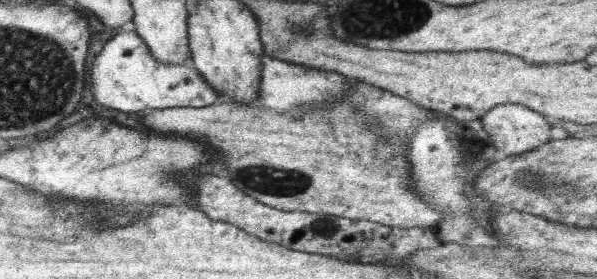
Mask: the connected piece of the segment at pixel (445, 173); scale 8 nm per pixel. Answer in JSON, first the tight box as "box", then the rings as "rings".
{"box":[406,114,499,248],"rings":[[[441,114],[436,118],[429,118],[420,125],[416,134],[413,134],[406,147],[406,157],[412,165],[412,183],[414,189],[420,193],[422,199],[430,201],[436,209],[444,213],[445,219],[438,225],[439,231],[434,234],[443,243],[461,244],[478,248],[494,248],[498,246],[498,239],[491,233],[487,233],[478,221],[470,214],[470,203],[464,194],[464,178],[468,177],[466,172],[466,159],[457,146],[454,133],[471,141],[473,150],[485,148],[487,153],[480,155],[482,159],[494,159],[499,157],[490,135],[483,129],[480,119],[461,121],[456,120],[449,114]]]}

